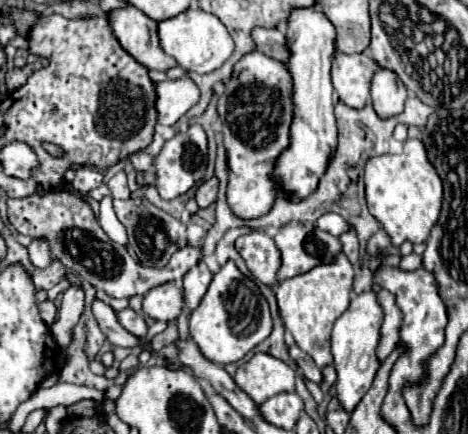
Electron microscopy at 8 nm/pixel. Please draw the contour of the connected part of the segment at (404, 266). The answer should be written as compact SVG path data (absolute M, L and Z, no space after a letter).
M409 254L409 256L401 258L399 268L401 268L401 270L405 270L405 272L413 272L413 270L421 268L421 256L417 256L417 254Z

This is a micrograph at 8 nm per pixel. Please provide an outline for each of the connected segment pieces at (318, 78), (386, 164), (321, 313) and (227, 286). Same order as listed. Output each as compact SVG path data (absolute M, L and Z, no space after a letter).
M315 6L293 8L289 16L287 42L291 42L289 72L293 76L293 102L295 118L291 124L291 144L277 158L273 178L293 198L301 200L311 194L327 168L327 162L337 146L337 126L333 116L333 86L331 86L331 60L335 54L335 26Z
M409 138L405 140L401 154L371 158L365 166L365 197L369 212L389 234L393 246L399 248L403 242L423 244L439 218L443 200L443 186L435 174L435 168L427 162L423 142Z
M343 254L335 264L315 266L313 270L309 270L305 274L299 274L295 278L289 278L275 288L277 304L279 304L279 312L281 312L285 328L293 334L297 346L303 352L307 352L319 368L325 368L325 366L333 364L331 346L329 346L331 330L333 330L335 320L349 306L353 276L355 276L353 266L347 260L347 256Z
M229 260L211 280L207 294L189 316L189 334L199 346L201 354L215 364L231 364L271 334L271 314L267 300L261 300L257 284L241 274Z

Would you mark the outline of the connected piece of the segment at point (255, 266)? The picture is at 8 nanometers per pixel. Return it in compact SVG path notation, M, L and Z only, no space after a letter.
M253 230L245 236L239 236L235 242L237 252L243 256L249 272L267 286L277 284L277 272L281 266L281 252L275 246L273 238L269 238L261 230Z

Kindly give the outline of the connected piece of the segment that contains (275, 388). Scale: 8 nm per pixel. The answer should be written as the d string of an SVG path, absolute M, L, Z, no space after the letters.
M257 352L249 362L239 366L233 380L257 404L275 394L295 390L295 372L285 362L263 352Z

